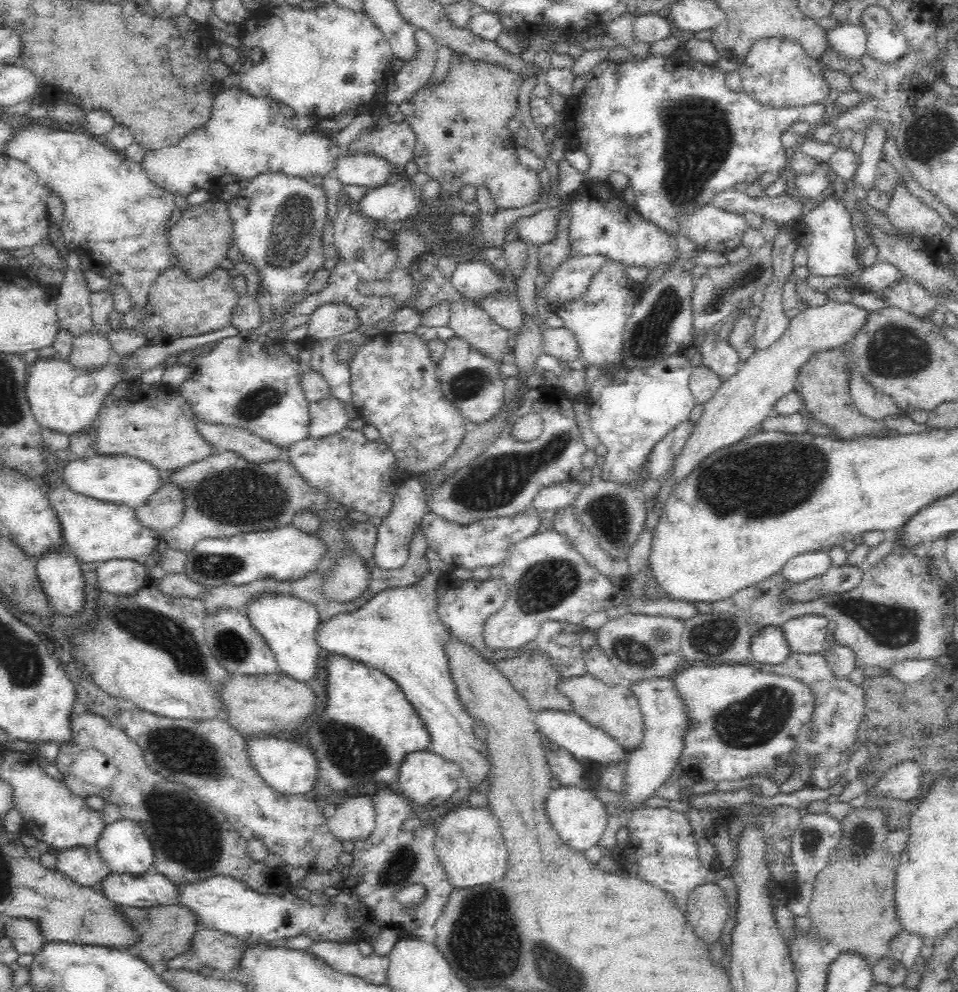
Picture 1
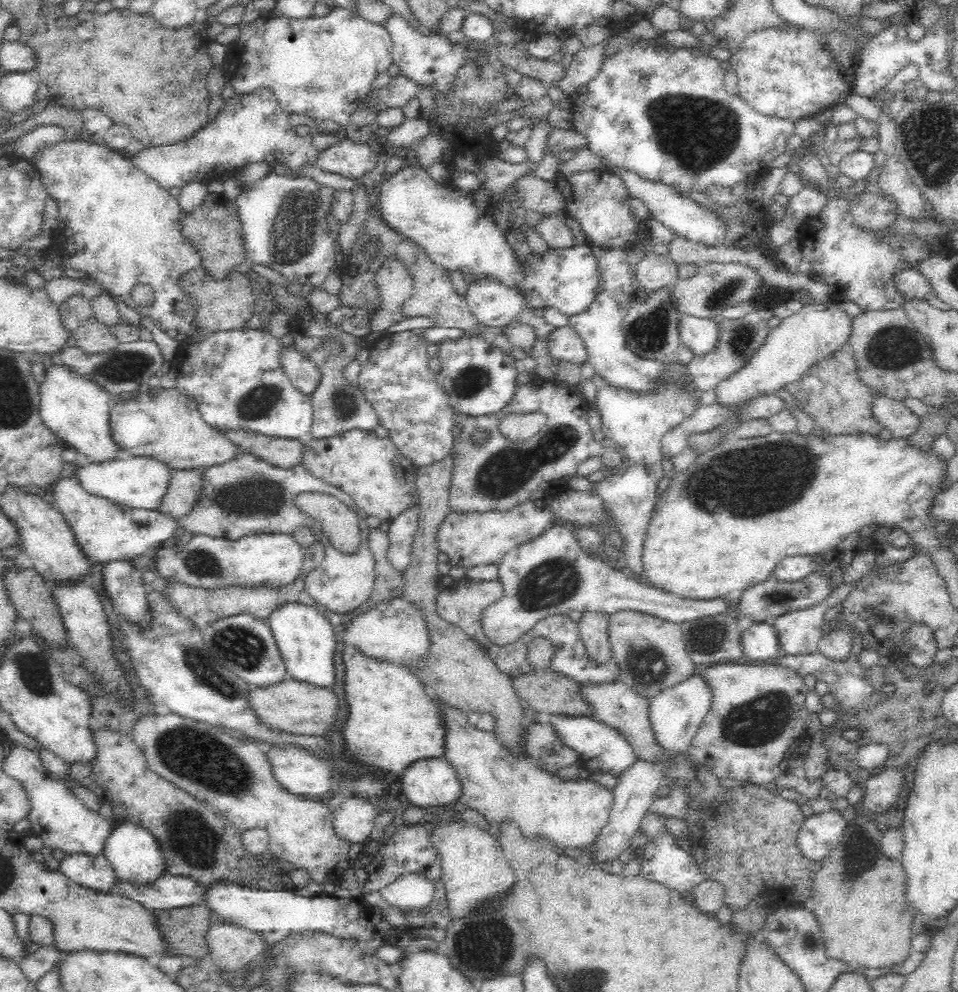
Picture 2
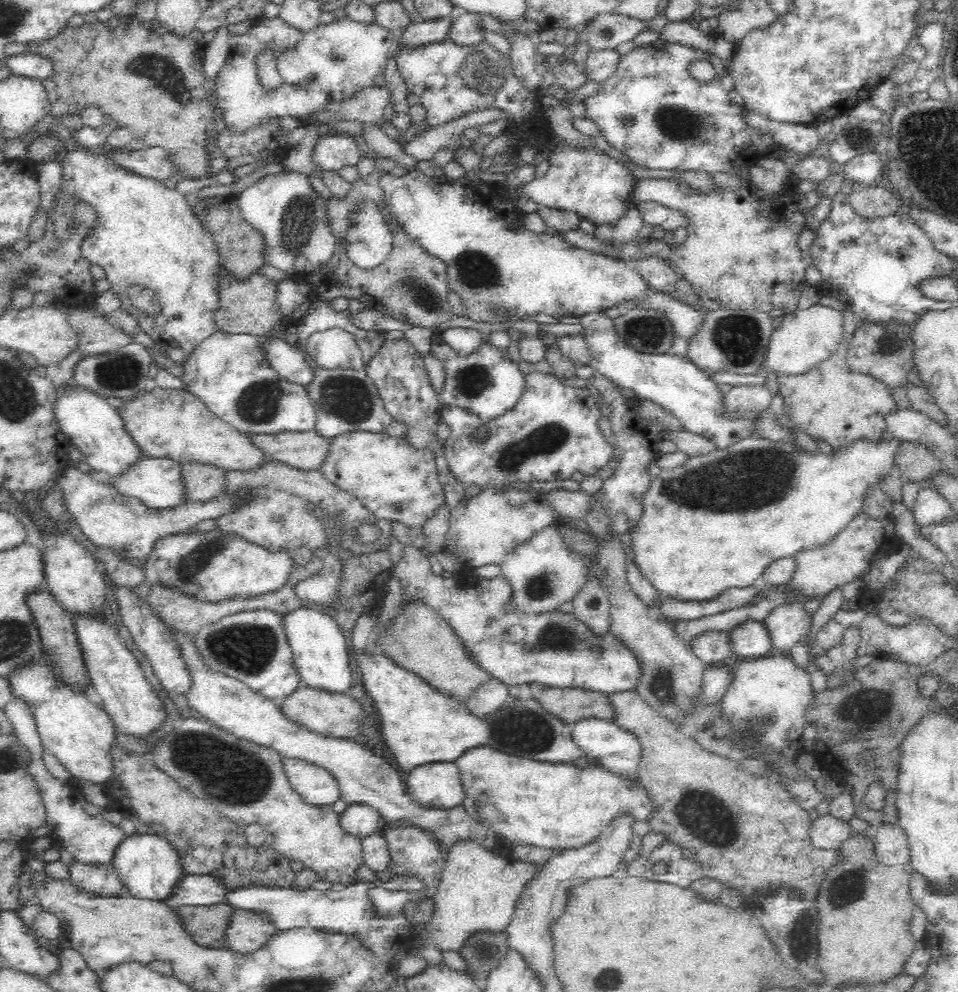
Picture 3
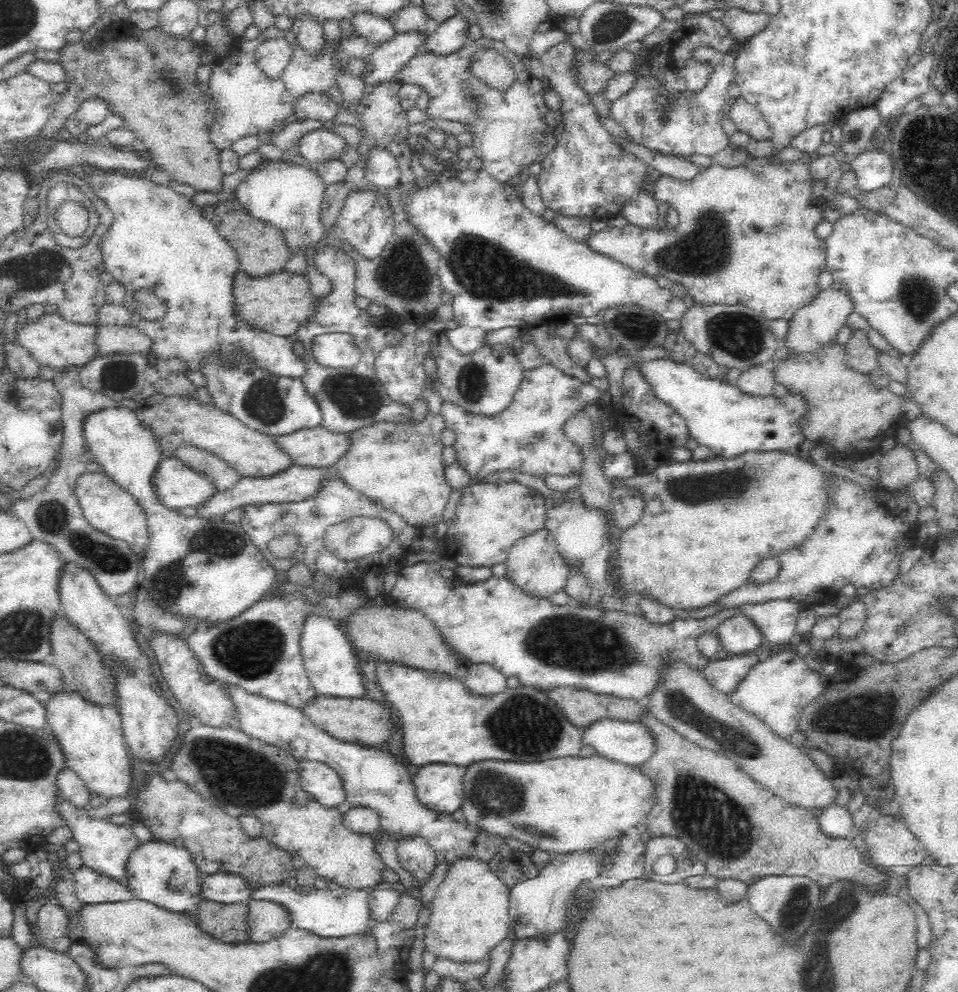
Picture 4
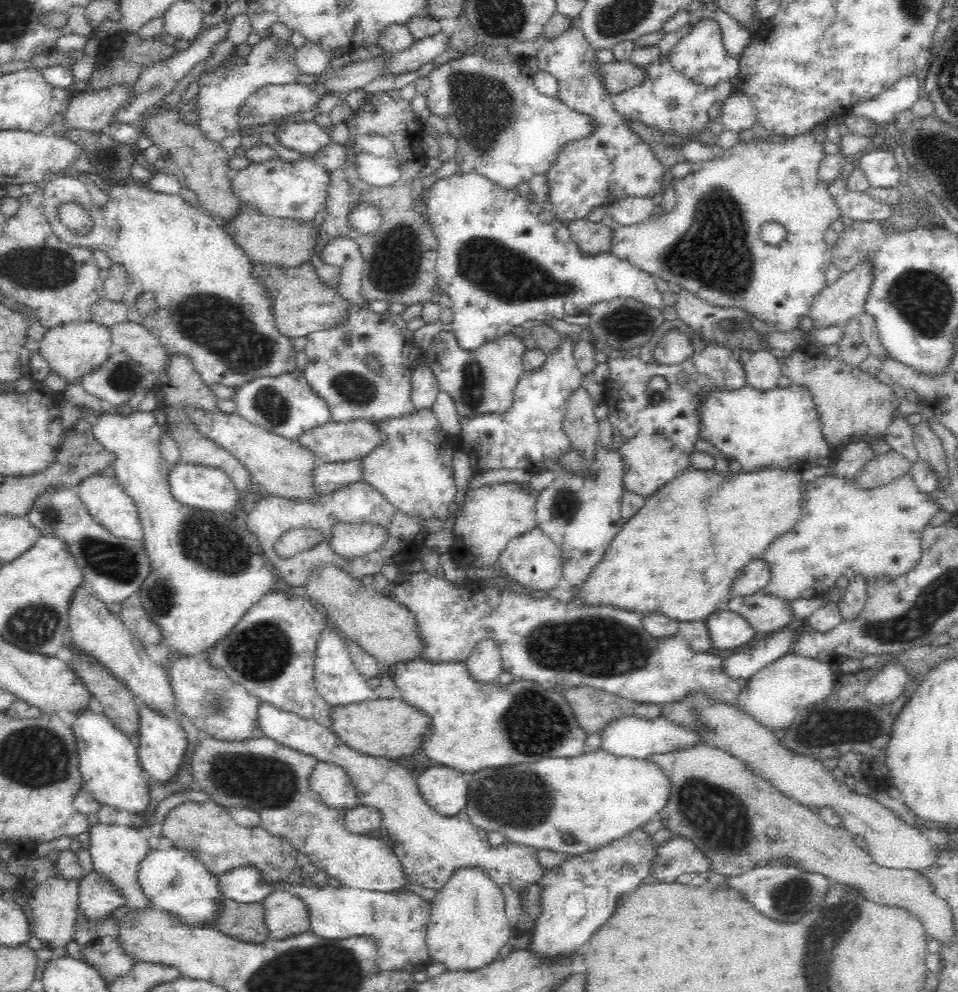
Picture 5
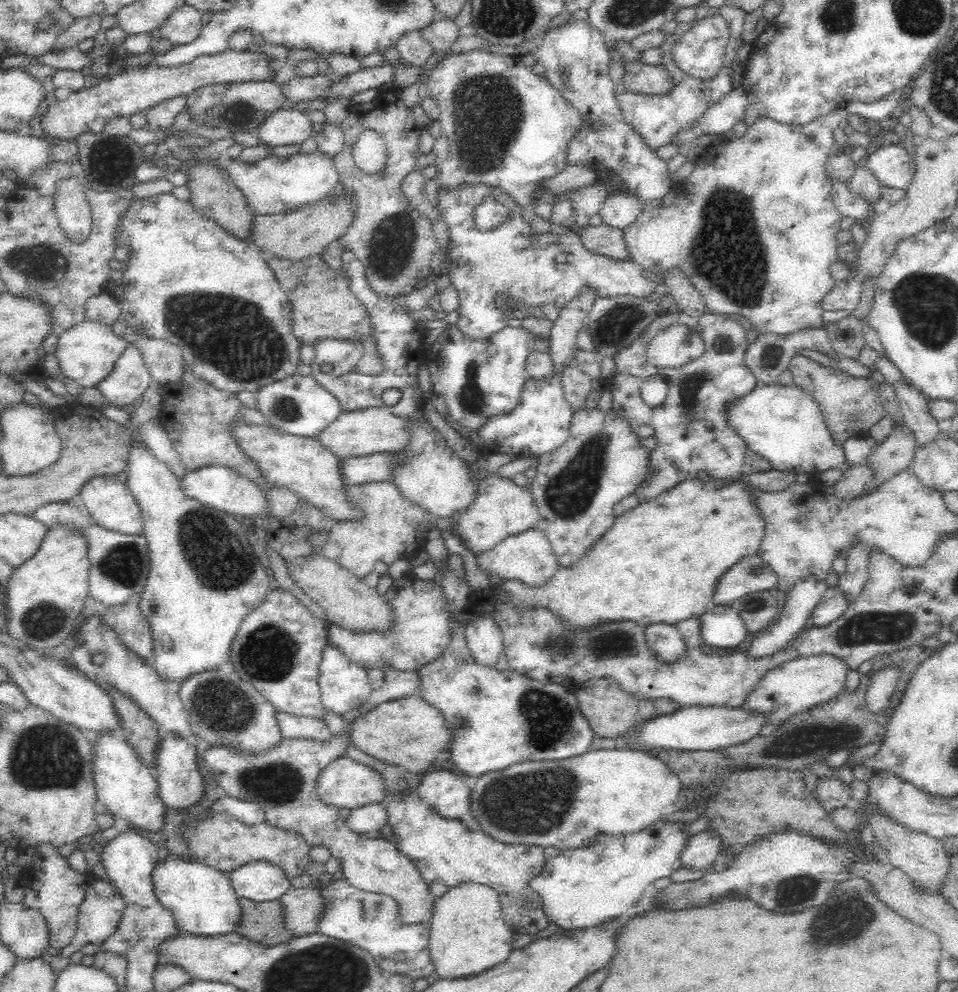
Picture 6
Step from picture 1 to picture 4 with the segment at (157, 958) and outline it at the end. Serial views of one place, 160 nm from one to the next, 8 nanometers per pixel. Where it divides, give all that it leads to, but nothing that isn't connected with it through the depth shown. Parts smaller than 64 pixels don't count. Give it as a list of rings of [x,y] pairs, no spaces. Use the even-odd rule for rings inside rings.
[[[204,900],[198,908],[195,922],[218,940],[229,943],[250,941],[248,903],[226,904]]]

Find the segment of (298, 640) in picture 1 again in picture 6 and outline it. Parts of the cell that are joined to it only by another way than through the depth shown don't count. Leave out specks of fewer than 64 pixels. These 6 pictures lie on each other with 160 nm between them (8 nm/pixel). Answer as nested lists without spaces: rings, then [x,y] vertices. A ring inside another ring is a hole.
[[[328,645],[319,666],[321,701],[326,712],[345,718],[365,703],[373,692],[367,669],[352,663],[342,652]]]

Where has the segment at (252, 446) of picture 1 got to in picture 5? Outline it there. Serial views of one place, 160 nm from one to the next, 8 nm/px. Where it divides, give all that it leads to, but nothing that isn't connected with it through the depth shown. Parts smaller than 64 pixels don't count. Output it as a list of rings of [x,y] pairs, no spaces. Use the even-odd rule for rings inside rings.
[[[364,418],[348,420],[348,422],[331,419],[326,424],[317,426],[296,439],[302,445],[313,450],[320,457],[321,462],[324,463],[361,460],[389,441],[388,433],[382,429],[381,422],[371,422],[369,419]]]

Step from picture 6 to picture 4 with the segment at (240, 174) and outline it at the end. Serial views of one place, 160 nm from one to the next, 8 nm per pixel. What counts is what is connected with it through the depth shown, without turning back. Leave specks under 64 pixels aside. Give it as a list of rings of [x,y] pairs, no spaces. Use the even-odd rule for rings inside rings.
[[[284,160],[264,162],[260,168],[246,174],[235,190],[240,205],[255,218],[262,219],[286,232],[292,254],[302,248],[312,248],[326,236],[322,223],[322,202],[327,186],[317,171],[306,164]]]

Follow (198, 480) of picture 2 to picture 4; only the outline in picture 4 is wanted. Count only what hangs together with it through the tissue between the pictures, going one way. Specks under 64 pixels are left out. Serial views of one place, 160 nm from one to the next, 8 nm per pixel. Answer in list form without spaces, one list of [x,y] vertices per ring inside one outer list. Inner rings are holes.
[[[180,443],[174,454],[190,468],[208,475],[216,483],[219,491],[232,488],[242,477],[229,462],[218,457],[216,453],[192,443]]]

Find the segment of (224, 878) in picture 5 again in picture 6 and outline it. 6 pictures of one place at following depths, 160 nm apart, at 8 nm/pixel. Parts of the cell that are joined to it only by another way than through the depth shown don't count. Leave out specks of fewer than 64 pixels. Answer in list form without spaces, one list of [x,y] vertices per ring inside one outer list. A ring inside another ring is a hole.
[[[254,861],[231,871],[230,880],[236,895],[248,900],[276,901],[290,891],[292,884],[278,864]]]

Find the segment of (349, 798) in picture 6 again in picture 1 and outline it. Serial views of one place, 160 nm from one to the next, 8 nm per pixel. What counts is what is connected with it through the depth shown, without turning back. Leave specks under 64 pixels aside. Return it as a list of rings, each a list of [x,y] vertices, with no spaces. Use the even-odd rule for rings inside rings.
[[[254,740],[250,742],[252,763],[256,765],[258,773],[274,790],[284,794],[304,795],[317,788],[318,776],[320,776],[320,765],[318,758],[312,750],[302,748],[288,740]]]

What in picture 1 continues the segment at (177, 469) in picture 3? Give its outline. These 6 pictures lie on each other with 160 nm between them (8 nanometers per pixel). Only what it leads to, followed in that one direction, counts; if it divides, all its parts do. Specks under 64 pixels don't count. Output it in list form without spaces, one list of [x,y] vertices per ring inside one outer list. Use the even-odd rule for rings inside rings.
[[[94,455],[92,457],[82,457],[80,459],[68,461],[70,464],[64,466],[63,479],[70,489],[97,498],[101,501],[113,502],[119,505],[129,506],[131,509],[140,508],[150,500],[150,496],[161,487],[165,473],[162,472],[152,462],[126,455]]]

